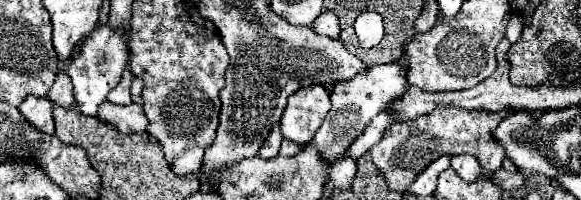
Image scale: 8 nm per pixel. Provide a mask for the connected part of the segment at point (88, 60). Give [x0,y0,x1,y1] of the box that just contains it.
[68,25,128,115]

